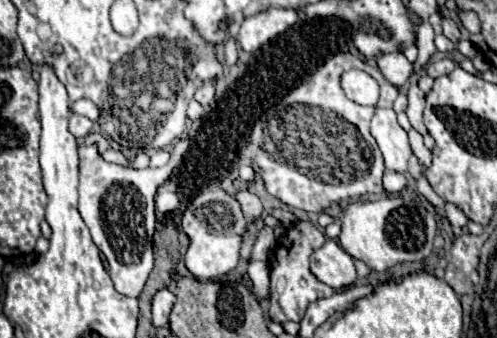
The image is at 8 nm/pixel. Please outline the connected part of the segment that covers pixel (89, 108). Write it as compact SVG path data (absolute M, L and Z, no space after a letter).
M88 99L74 101L74 103L70 105L70 109L72 109L74 113L78 113L78 115L84 115L84 117L88 117L90 121L96 121L96 119L98 119L98 115L100 115L98 107L96 107L92 101L88 101Z

